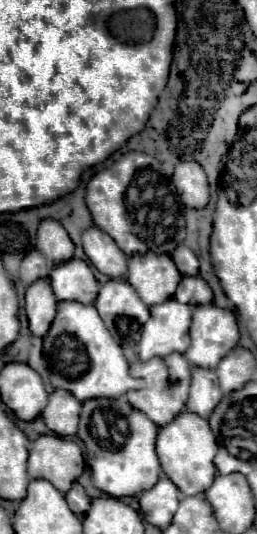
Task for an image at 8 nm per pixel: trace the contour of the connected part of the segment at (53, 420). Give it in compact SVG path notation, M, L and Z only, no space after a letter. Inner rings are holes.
M55 390L49 394L49 404L43 408L41 418L49 430L59 436L77 434L81 402L67 390Z

